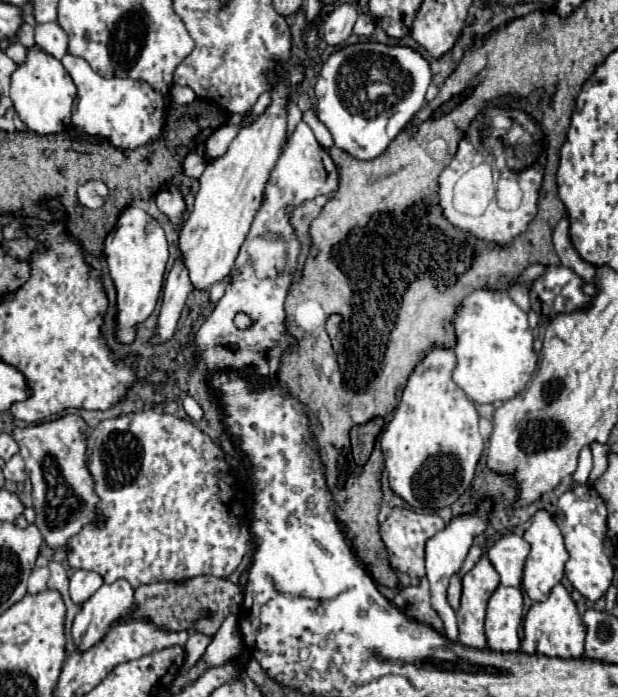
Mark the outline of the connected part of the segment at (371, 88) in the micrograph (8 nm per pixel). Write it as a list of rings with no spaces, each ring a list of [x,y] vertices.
[[[380,42],[350,44],[332,52],[322,64],[314,86],[316,116],[330,130],[334,146],[358,160],[372,160],[422,108],[430,82],[430,64],[414,48]]]

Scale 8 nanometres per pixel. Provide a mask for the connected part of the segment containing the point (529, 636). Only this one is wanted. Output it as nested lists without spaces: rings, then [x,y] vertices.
[[[556,584],[546,600],[534,602],[522,622],[520,650],[526,654],[542,654],[556,658],[582,658],[584,656],[584,626],[574,600],[562,584]]]

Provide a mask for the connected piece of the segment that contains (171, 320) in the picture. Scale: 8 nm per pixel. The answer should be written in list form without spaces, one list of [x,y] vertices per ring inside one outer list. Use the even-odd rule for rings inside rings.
[[[178,254],[178,258],[174,260],[174,266],[166,278],[166,286],[164,286],[164,302],[162,302],[162,310],[160,310],[160,320],[158,320],[158,330],[156,330],[156,344],[168,342],[174,336],[180,312],[184,308],[186,296],[192,290],[192,282],[188,276],[188,268],[182,262],[182,256]]]

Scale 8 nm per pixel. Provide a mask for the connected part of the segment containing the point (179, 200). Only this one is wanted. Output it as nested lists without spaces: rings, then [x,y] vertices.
[[[168,184],[156,194],[156,206],[174,226],[182,226],[182,218],[186,212],[186,200],[176,184]]]

